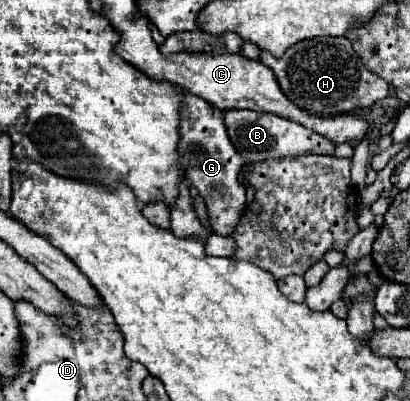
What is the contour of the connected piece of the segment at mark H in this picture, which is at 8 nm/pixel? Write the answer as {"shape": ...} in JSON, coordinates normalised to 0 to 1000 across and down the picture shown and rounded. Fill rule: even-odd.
{"shape":[[[844,90],[737,100],[707,115],[683,145],[663,140],[649,125],[634,125],[634,155],[668,180],[688,229],[707,254],[771,289],[849,284],[868,269],[907,264],[912,254],[941,244],[951,229],[951,209],[883,160],[878,140]]]}

